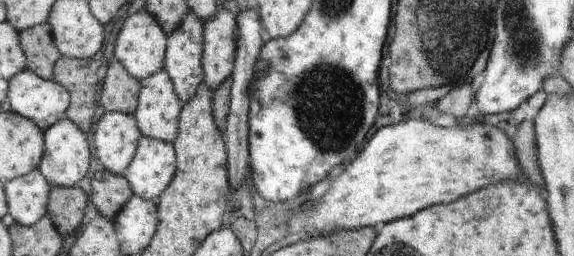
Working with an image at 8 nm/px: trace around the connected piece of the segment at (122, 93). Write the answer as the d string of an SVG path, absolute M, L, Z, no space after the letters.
M112 57L102 81L102 93L98 101L106 112L121 112L134 116L140 90L139 80L132 78L124 66Z

